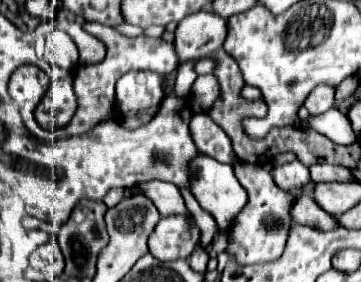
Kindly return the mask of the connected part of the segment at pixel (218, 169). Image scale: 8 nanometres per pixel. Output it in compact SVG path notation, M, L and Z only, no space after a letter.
M203 154L193 162L193 186L189 186L189 188L191 188L193 196L197 198L199 206L203 210L207 210L215 218L221 234L227 234L227 230L233 226L237 214L247 204L247 192L239 184L239 180L235 178L233 166L231 164L213 162L213 158L205 158Z

